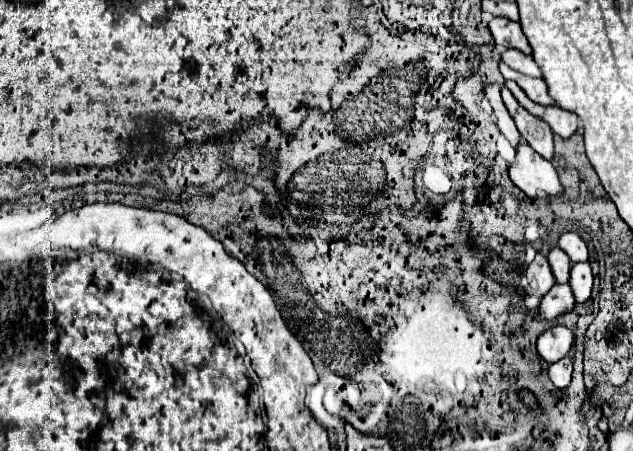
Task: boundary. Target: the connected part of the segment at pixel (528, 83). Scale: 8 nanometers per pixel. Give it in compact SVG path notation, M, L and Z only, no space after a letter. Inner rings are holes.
M500 63L500 73L504 75L504 79L516 81L532 101L536 101L540 105L552 105L554 103L554 99L548 95L548 87L546 87L544 79L522 75L522 73L510 69L506 63Z

